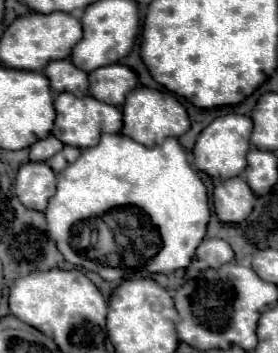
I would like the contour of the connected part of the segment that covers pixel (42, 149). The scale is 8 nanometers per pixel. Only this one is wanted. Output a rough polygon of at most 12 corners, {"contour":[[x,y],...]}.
{"contour":[[49,137],[29,147],[31,161],[47,161],[63,149],[57,137]]}

